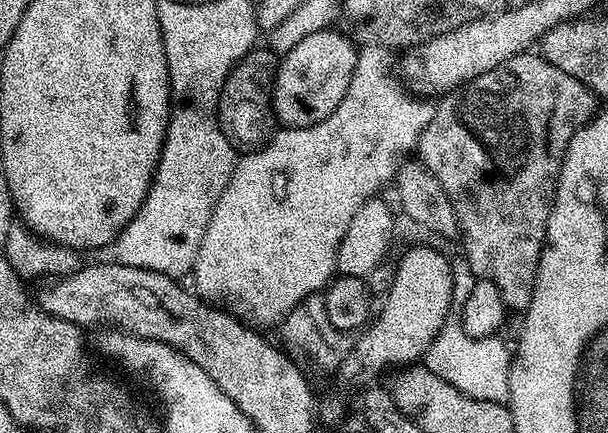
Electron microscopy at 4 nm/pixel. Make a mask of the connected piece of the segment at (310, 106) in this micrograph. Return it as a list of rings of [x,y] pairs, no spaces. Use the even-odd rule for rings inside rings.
[[[336,30],[319,31],[310,33],[310,37],[302,37],[301,43],[294,45],[294,49],[279,60],[272,90],[272,108],[277,124],[309,127],[318,121],[326,121],[326,117],[338,109],[338,101],[346,97],[350,77],[354,77],[358,47],[343,30]]]

